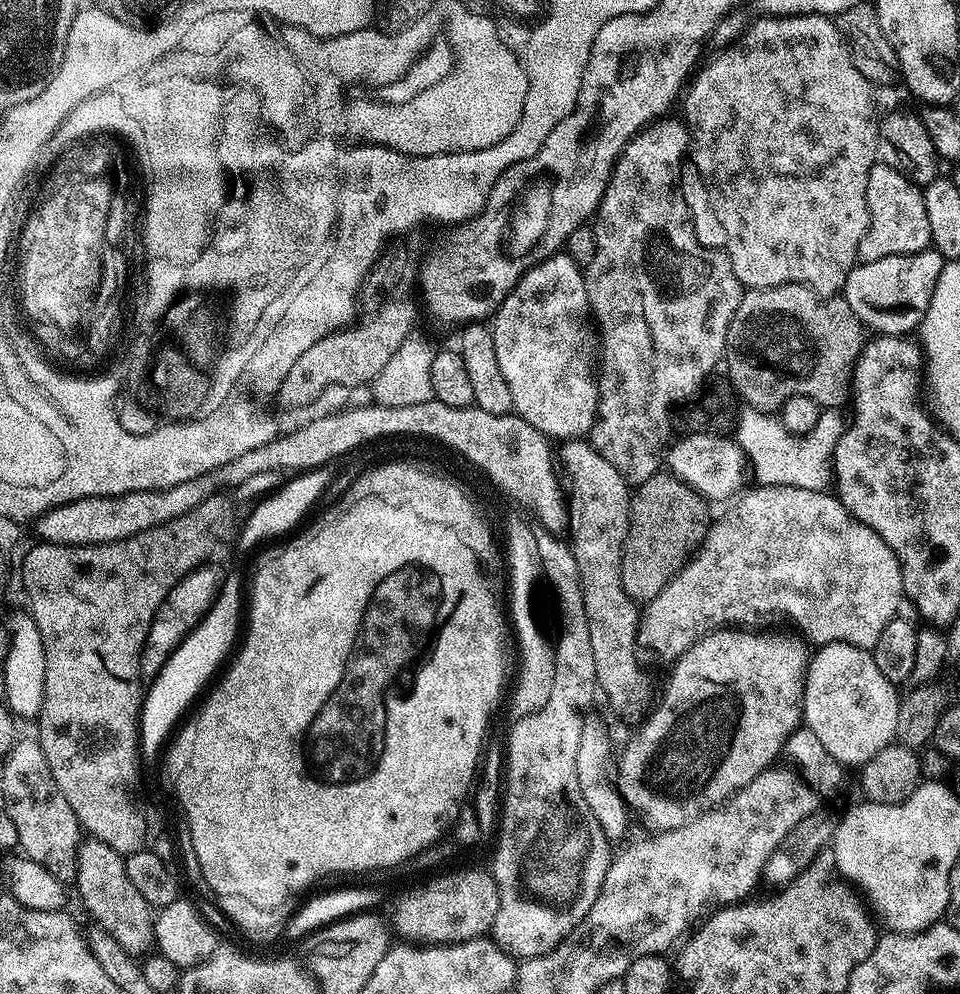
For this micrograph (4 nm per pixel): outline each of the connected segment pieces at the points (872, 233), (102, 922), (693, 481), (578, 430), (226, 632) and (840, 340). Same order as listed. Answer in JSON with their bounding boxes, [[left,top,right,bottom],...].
[[860,162,931,262],[75,838,153,954],[666,434,746,501],[490,254,600,442],[140,572,242,757],[724,284,866,414]]

